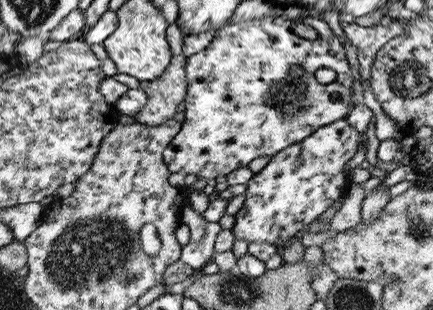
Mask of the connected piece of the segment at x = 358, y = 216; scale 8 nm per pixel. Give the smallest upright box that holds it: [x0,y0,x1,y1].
[331,181,368,232]

